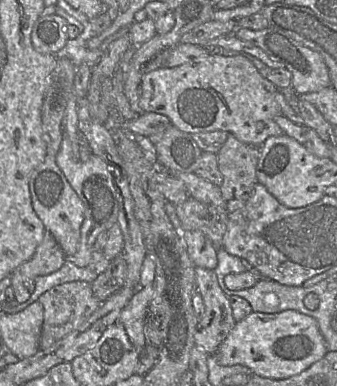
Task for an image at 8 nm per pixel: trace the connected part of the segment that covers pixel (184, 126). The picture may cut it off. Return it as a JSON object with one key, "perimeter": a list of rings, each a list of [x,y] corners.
{"perimeter":[[[209,53],[176,67],[158,68],[144,74],[139,105],[141,112],[165,115],[182,132],[222,130],[247,145],[260,148],[268,137],[284,134],[274,121],[281,115],[275,99],[277,90],[245,57]]]}

